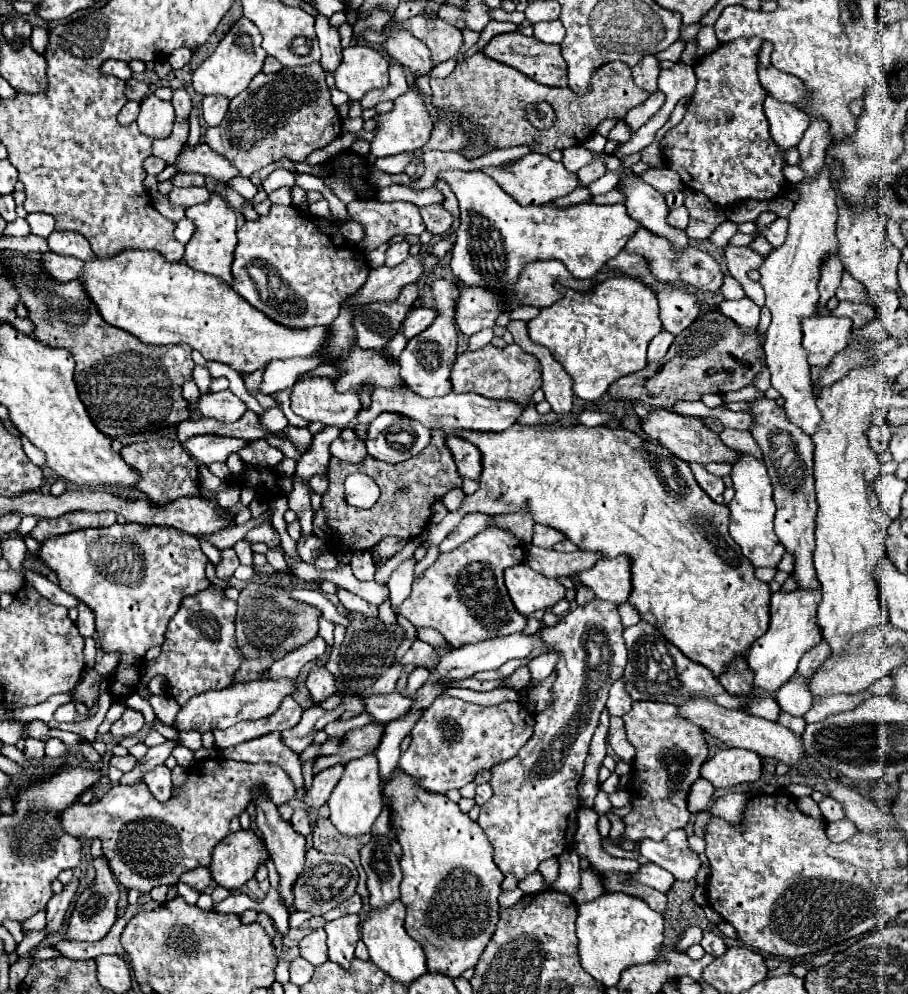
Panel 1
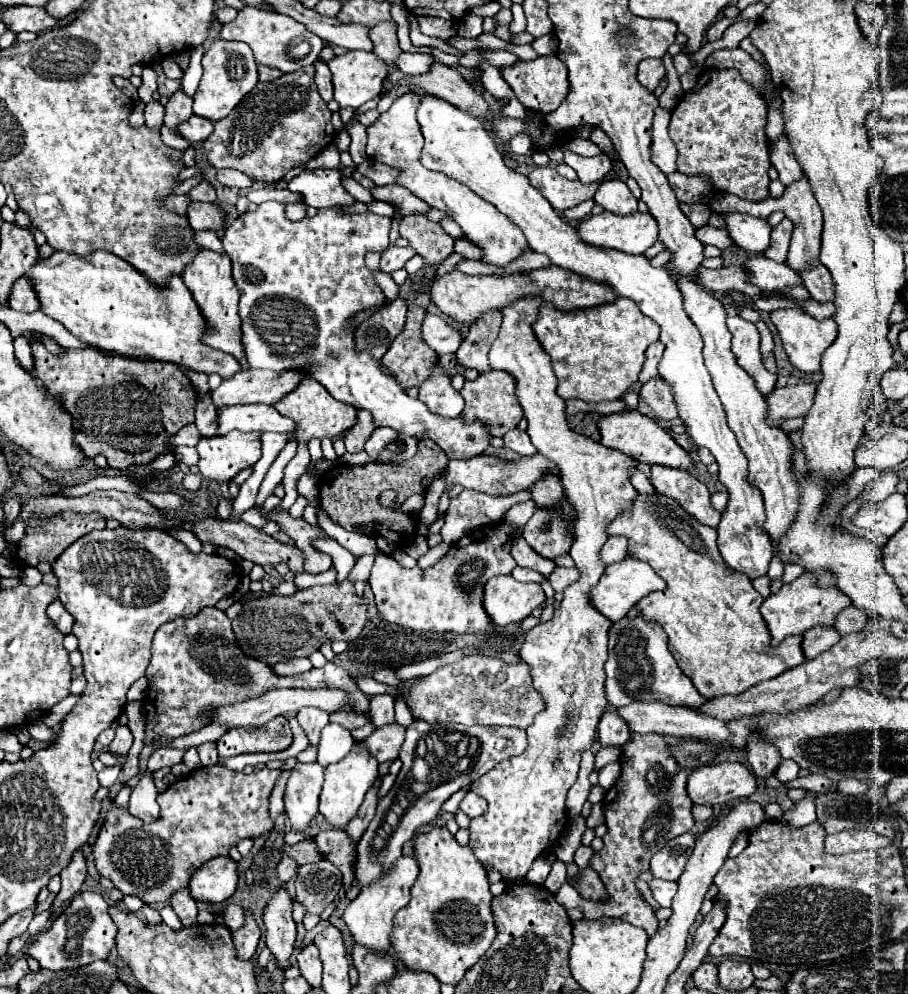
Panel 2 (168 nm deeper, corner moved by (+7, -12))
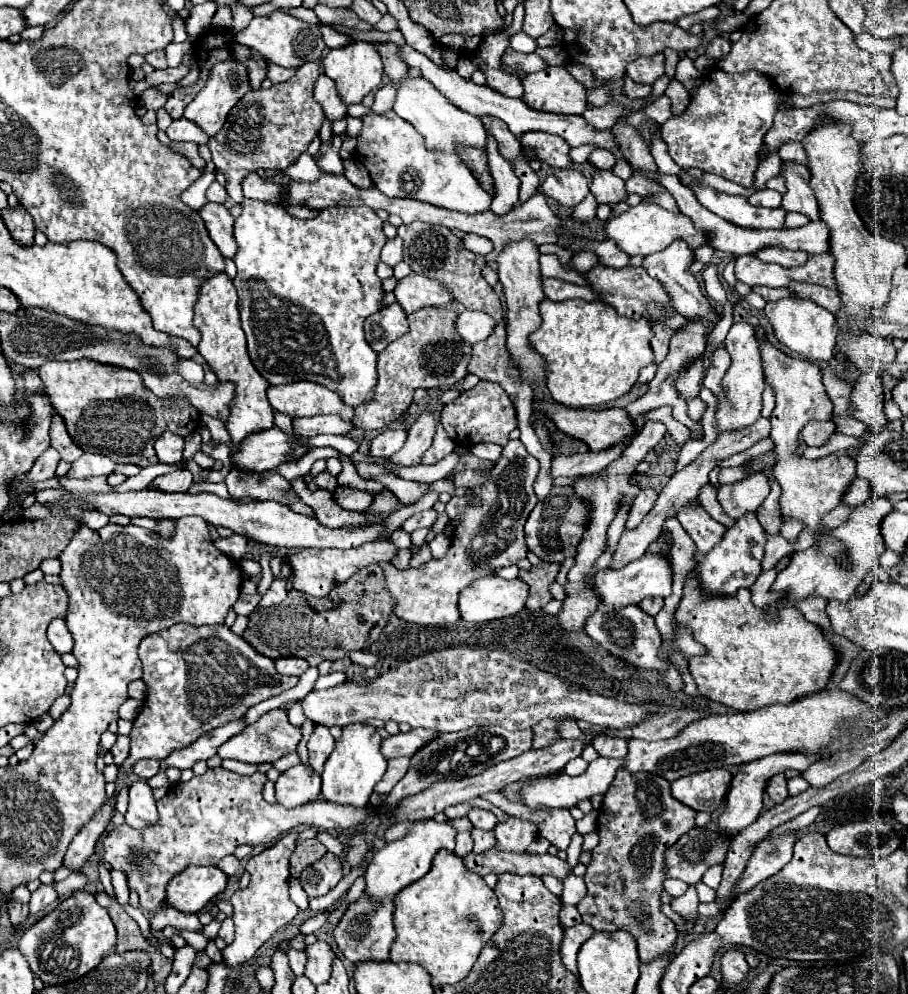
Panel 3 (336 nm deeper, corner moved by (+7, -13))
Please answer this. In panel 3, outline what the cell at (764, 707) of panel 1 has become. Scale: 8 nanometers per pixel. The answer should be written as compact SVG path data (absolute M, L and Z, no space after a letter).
M775 774L773 778L769 778L769 782L765 786L765 792L771 796L771 800L775 804L783 802L787 798L787 780L785 780L785 774Z

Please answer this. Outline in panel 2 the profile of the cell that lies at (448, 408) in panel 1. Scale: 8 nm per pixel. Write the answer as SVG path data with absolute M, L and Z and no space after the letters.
M277 201L257 205L253 213L239 215L225 231L223 247L233 261L233 279L241 291L239 315L243 319L243 345L247 361L253 369L297 369L307 377L317 379L337 401L343 401L357 409L367 409L375 417L375 425L393 427L399 433L413 437L433 439L449 459L469 459L483 453L489 445L489 431L485 425L467 425L461 417L443 419L427 411L419 399L411 399L393 379L389 379L381 363L355 347L355 331L349 329L353 317L361 311L377 309L385 303L385 295L379 289L373 273L365 265L369 251L385 251L389 247L391 219L367 213L347 213L339 207L319 209L315 217L301 221L289 221L285 207Z

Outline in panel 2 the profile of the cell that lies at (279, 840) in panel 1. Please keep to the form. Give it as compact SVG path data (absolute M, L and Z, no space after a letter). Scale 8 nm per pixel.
M277 891L267 903L263 921L267 927L267 947L271 949L277 967L289 969L289 957L295 947L295 921L291 917L291 895L287 891Z

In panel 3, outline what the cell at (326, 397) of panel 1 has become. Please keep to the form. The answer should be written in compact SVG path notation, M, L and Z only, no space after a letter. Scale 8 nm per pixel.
M291 382L281 386L271 386L267 398L275 412L297 416L317 416L317 414L337 414L345 422L353 420L353 408L341 402L341 396L333 390L327 390L315 382Z

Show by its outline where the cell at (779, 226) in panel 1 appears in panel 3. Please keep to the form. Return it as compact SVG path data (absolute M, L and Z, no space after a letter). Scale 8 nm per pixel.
M693 186L695 196L699 202L715 212L717 216L725 218L727 222L741 226L741 228L751 228L751 230L761 230L761 228L783 228L785 220L785 210L781 208L759 208L751 206L747 198L743 196L729 196L723 192L717 192L713 188L699 188Z

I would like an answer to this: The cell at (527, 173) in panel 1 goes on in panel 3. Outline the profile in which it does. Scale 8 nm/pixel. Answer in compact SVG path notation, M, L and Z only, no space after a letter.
M573 168L551 170L545 176L541 190L545 196L557 200L559 204L575 208L589 194L589 182L581 172L577 172Z

